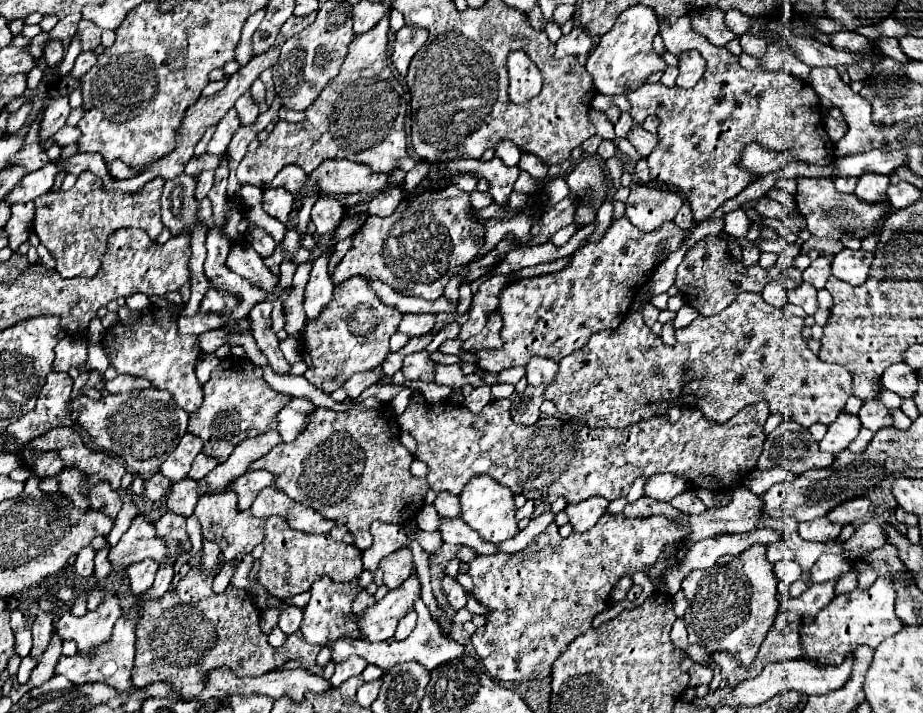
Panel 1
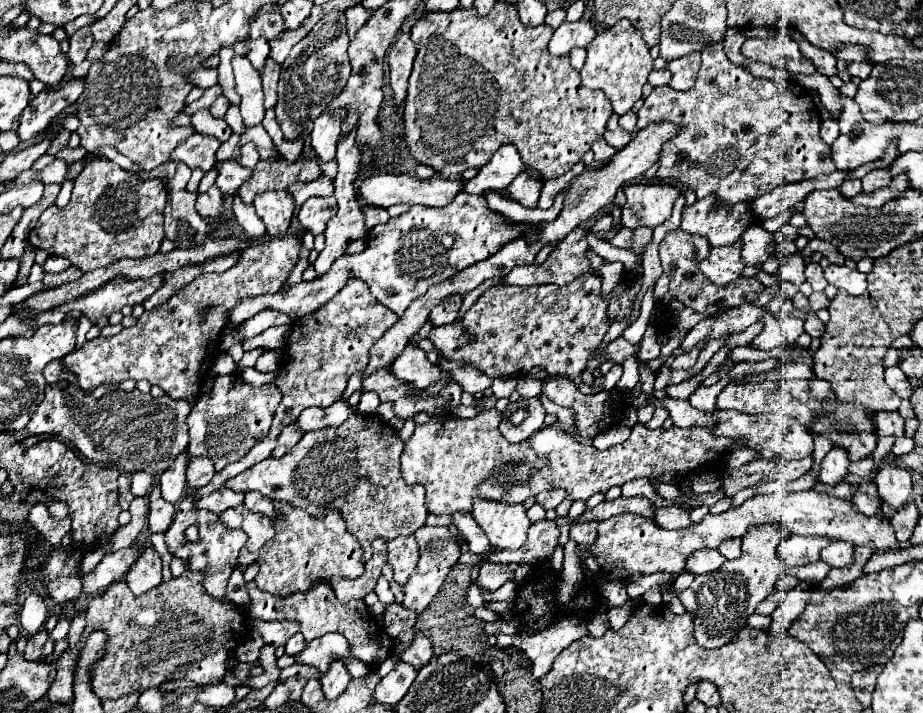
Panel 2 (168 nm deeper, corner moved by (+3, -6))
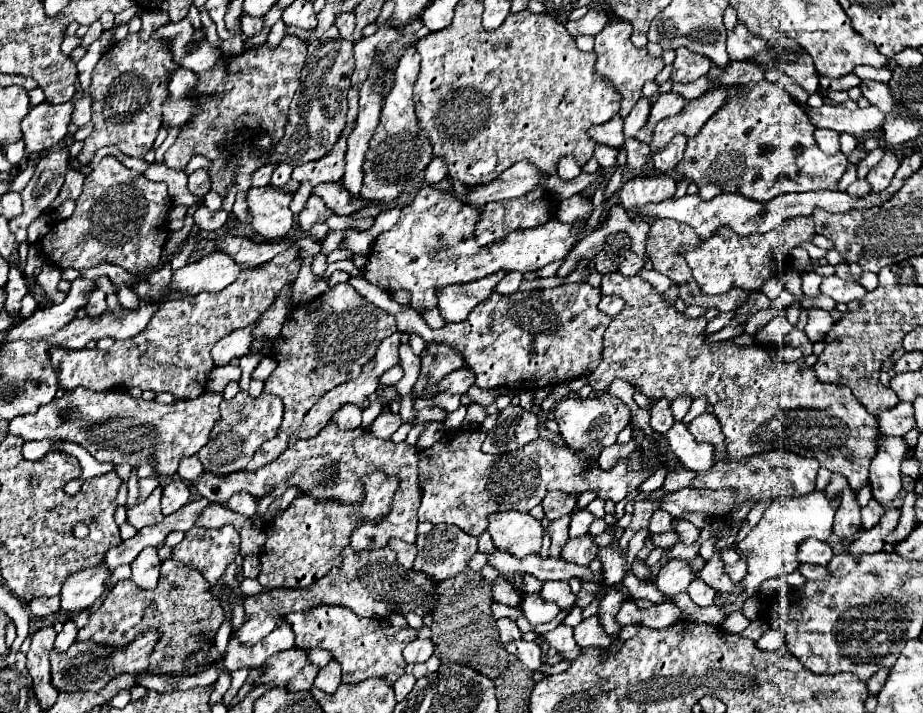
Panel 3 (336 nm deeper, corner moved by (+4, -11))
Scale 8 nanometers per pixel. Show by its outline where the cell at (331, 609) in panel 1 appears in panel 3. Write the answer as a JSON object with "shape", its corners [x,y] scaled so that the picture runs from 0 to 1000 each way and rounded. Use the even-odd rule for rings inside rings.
{"shape":[[[345,850],[340,858],[312,861],[310,872],[321,889],[323,909],[351,909],[360,917],[360,923],[371,934],[373,959],[390,959],[399,951],[416,951],[423,962],[427,962],[440,937],[436,912],[442,900],[453,895],[453,886],[444,878],[429,884],[420,867],[390,867],[381,856],[366,850]]]}

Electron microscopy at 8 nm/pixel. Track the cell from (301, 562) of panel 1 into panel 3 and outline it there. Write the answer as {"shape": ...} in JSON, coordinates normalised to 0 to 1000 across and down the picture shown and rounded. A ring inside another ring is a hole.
{"shape":[[[405,659],[403,665],[392,668],[392,679],[394,679],[394,698],[388,707],[377,707],[377,704],[351,704],[351,701],[342,701],[336,698],[332,693],[325,693],[323,698],[319,698],[319,704],[303,718],[297,729],[293,729],[286,738],[288,746],[288,763],[284,771],[284,822],[286,827],[297,827],[297,825],[332,825],[336,819],[340,819],[342,813],[347,813],[353,802],[358,802],[362,794],[371,791],[371,771],[379,763],[379,749],[384,746],[384,741],[394,732],[397,727],[401,732],[412,732],[423,721],[423,710],[425,710],[425,698],[427,690],[433,682],[433,673],[427,668],[420,668],[414,659]]]}

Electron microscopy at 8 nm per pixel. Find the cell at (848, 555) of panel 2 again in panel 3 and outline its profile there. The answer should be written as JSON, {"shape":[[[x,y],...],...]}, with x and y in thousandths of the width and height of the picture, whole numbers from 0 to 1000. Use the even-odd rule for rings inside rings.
{"shape":[[[867,791],[867,794],[865,794],[865,802],[867,802],[873,813],[895,811],[895,805],[897,805],[895,794],[882,794],[882,791]]]}

